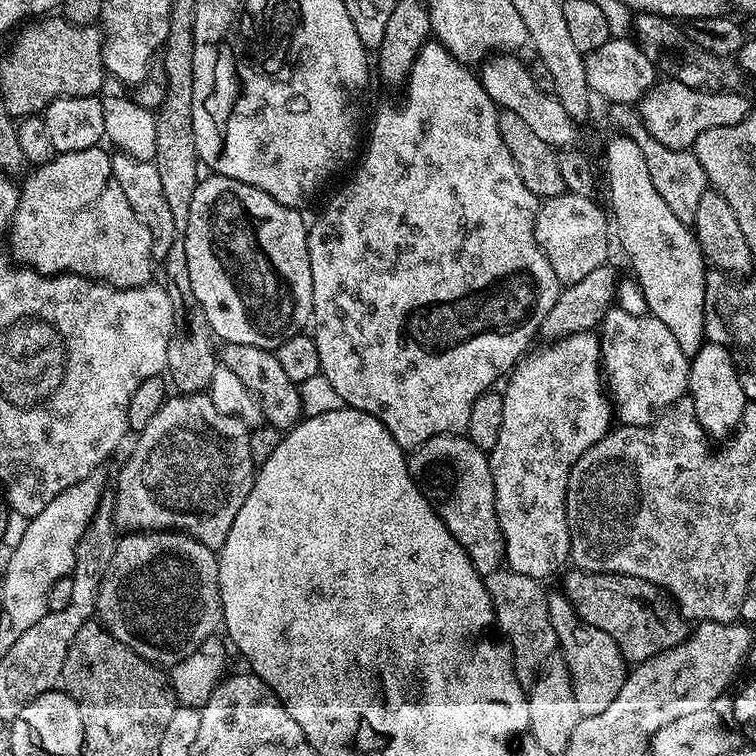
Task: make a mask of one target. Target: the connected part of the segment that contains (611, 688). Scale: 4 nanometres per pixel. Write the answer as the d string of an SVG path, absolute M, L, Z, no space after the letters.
M563 591L547 593L550 610L550 626L556 631L558 652L564 657L569 668L570 682L574 690L574 699L578 702L578 710L582 716L602 714L614 698L618 698L618 690L622 690L622 682L628 677L630 668L620 648L610 638L610 634L598 630L598 626L590 626L581 620L575 606L568 601Z

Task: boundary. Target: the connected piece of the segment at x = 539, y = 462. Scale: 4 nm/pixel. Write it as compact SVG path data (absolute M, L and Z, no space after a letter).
M591 331L576 332L573 336L545 343L545 348L537 347L520 357L502 388L502 431L488 456L488 465L494 482L498 522L504 535L504 559L507 567L518 574L526 574L541 582L547 581L547 576L556 571L559 573L572 555L566 506L556 512L556 506L552 504L552 460L558 460L560 466L569 464L572 468L574 462L578 462L578 458L599 442L614 424L614 409L602 375L600 341L599 335Z

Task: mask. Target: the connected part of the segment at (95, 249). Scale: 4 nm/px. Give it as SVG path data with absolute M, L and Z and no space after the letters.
M97 146L95 148L87 148L86 150L62 152L56 155L50 162L39 165L35 170L32 170L32 173L28 176L28 181L22 184L20 188L20 204L16 207L16 213L12 215L10 231L7 233L6 239L12 243L13 253L11 252L11 255L21 265L35 268L36 271L44 276L58 276L61 274L87 276L89 280L102 280L105 284L114 285L115 288L137 288L142 284L149 283L153 279L152 235L146 225L134 214L130 202L126 202L126 194L122 194L122 186L118 186L118 182L112 173L111 155L107 151L104 153L102 149L103 147Z

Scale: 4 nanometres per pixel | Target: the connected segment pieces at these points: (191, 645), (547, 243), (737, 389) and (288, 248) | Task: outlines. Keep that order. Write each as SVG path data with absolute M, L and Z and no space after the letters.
M132 530L121 535L100 579L95 615L134 654L157 666L173 666L221 627L217 553L186 532Z
M564 191L560 196L549 196L543 201L536 215L536 241L546 254L550 266L554 266L554 274L560 279L561 285L567 286L574 282L582 282L586 274L598 270L609 259L608 234L610 238L610 220L602 209L596 205L597 201L590 196L574 194Z
M705 342L696 356L691 357L688 365L687 395L691 399L698 422L713 441L723 441L731 437L740 425L746 401L736 364L732 361L732 355L726 350L726 346Z
M208 174L201 179L190 203L189 225L182 234L182 243L186 250L186 262L190 262L190 286L194 290L194 298L206 310L207 322L212 328L213 337L224 344L241 344L242 346L258 346L274 350L286 338L301 335L309 327L312 318L312 279L310 278L310 254L308 253L309 225L304 224L301 213L295 208L278 202L270 194L250 186L246 182L238 182L234 178Z

